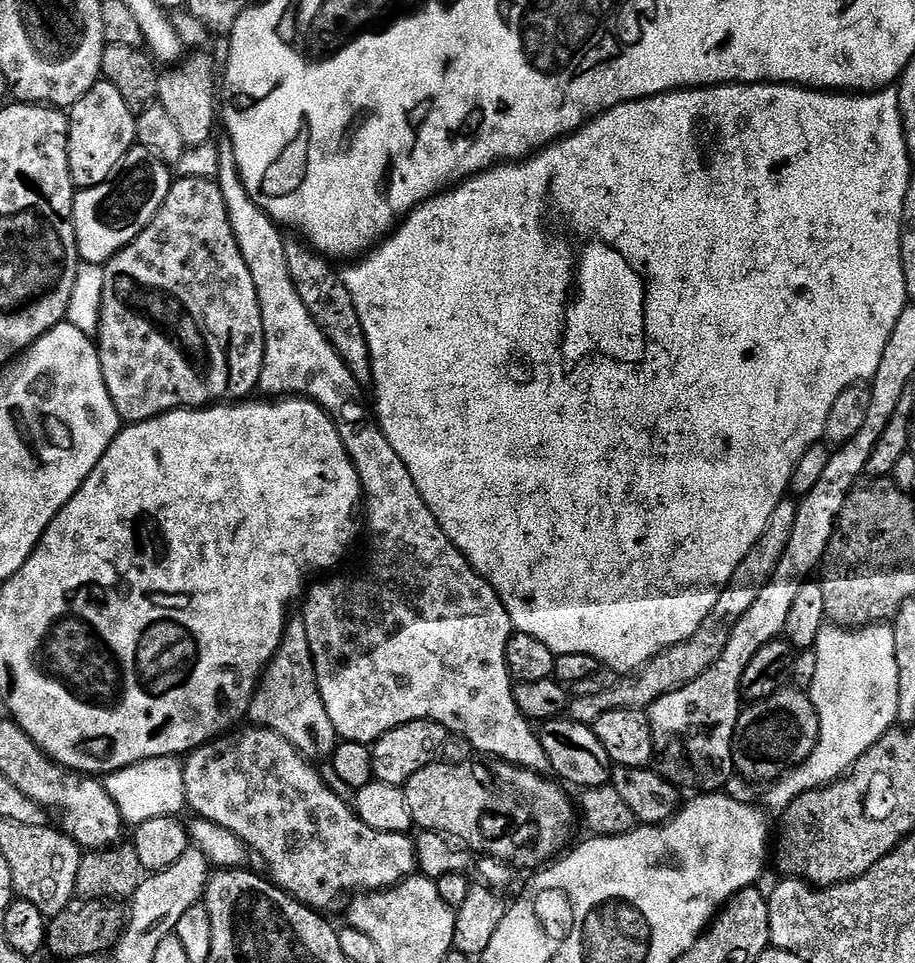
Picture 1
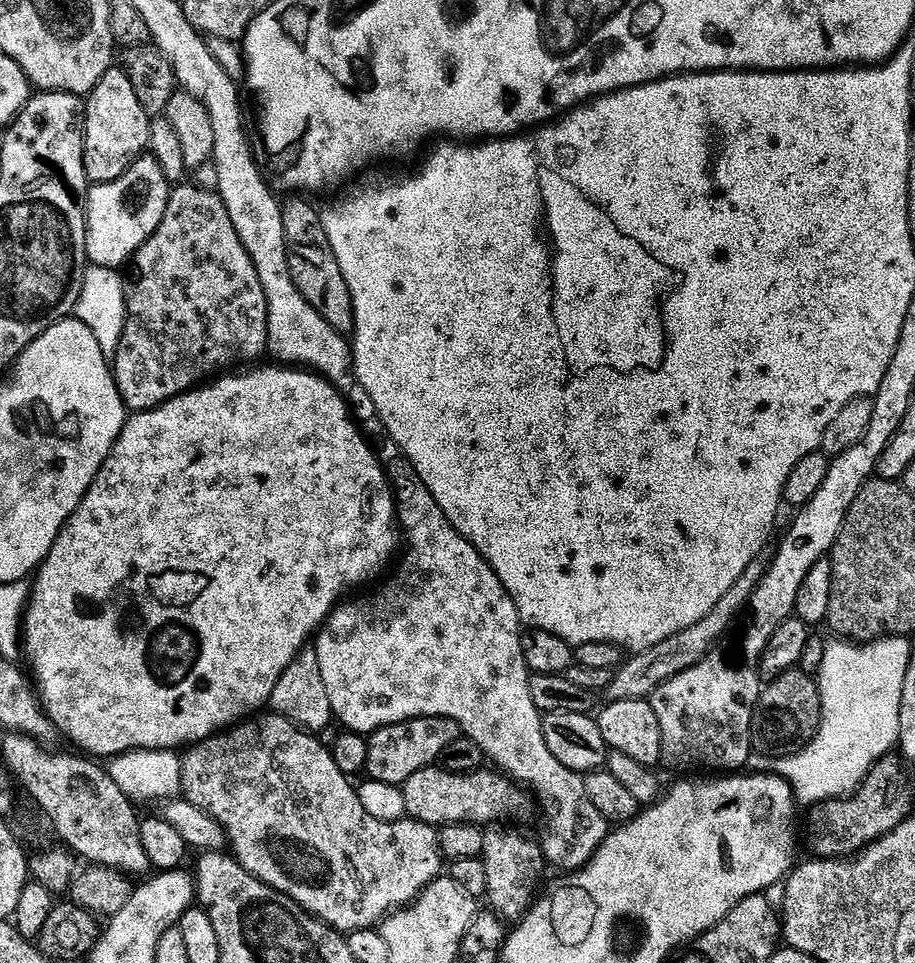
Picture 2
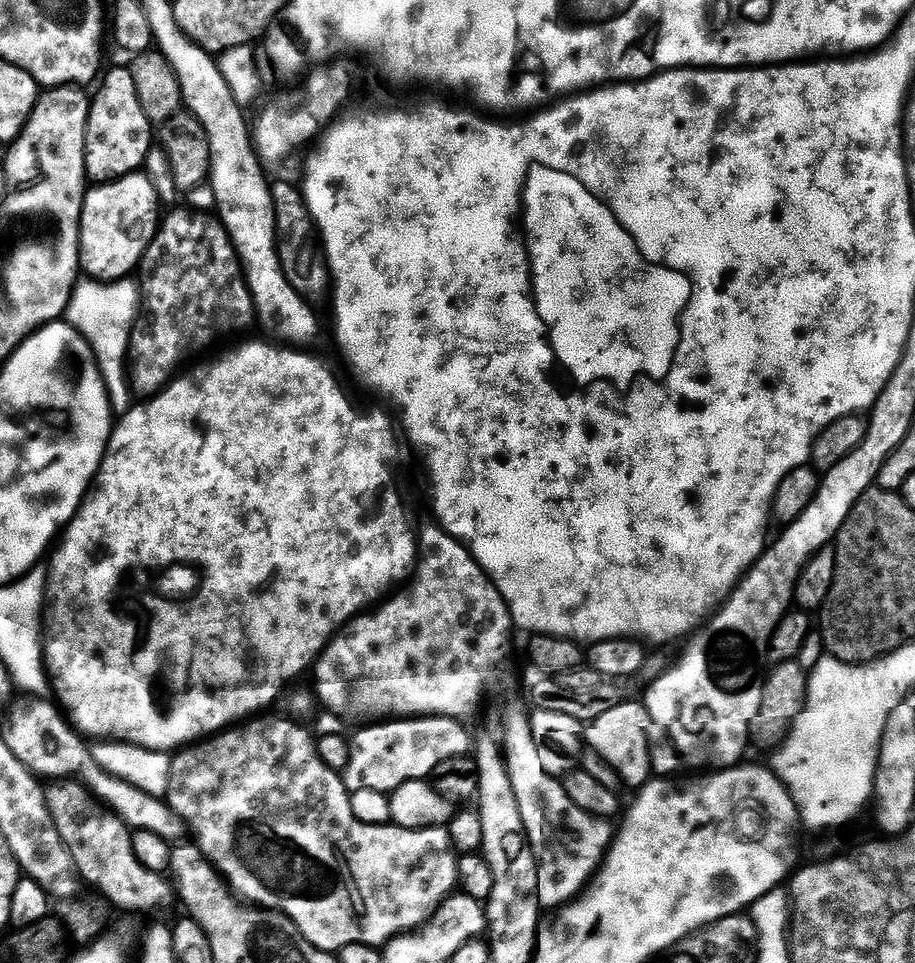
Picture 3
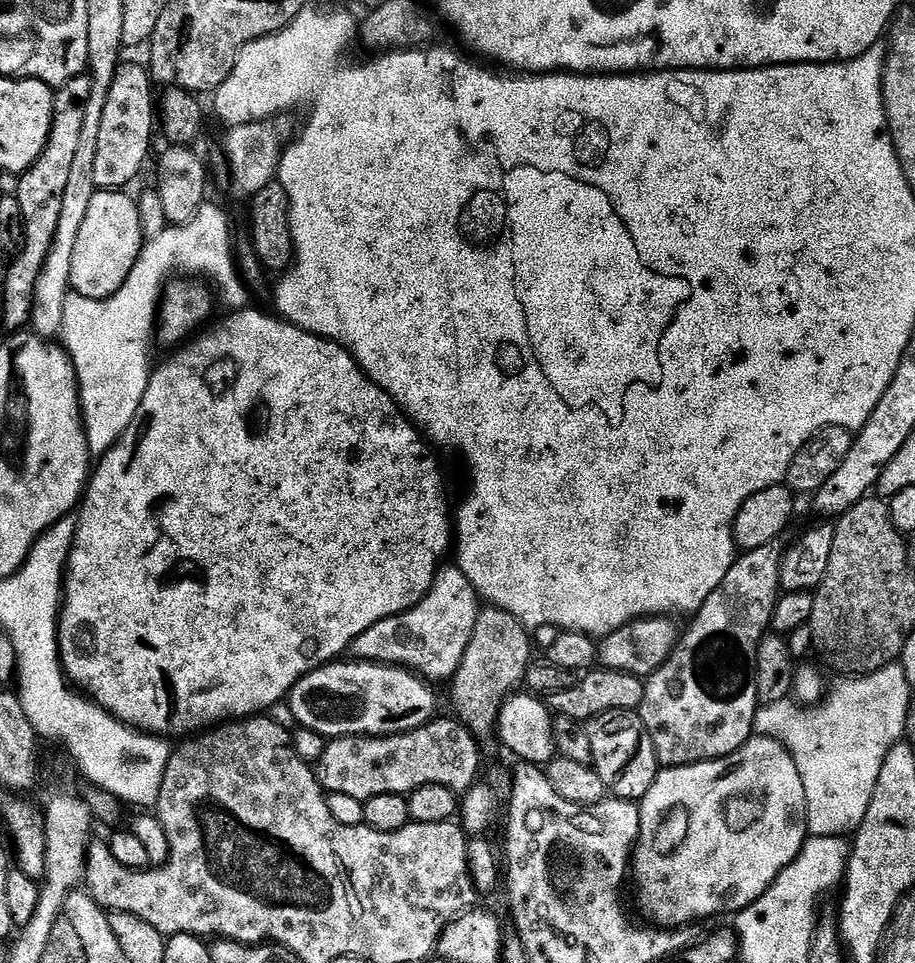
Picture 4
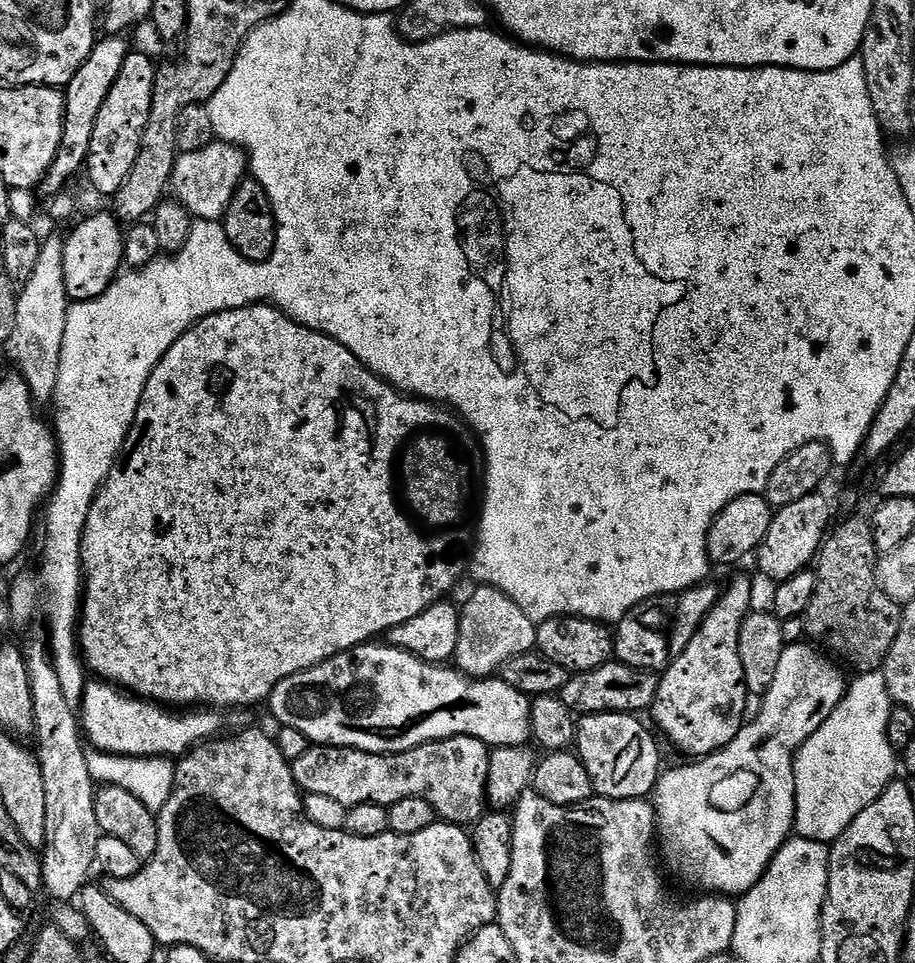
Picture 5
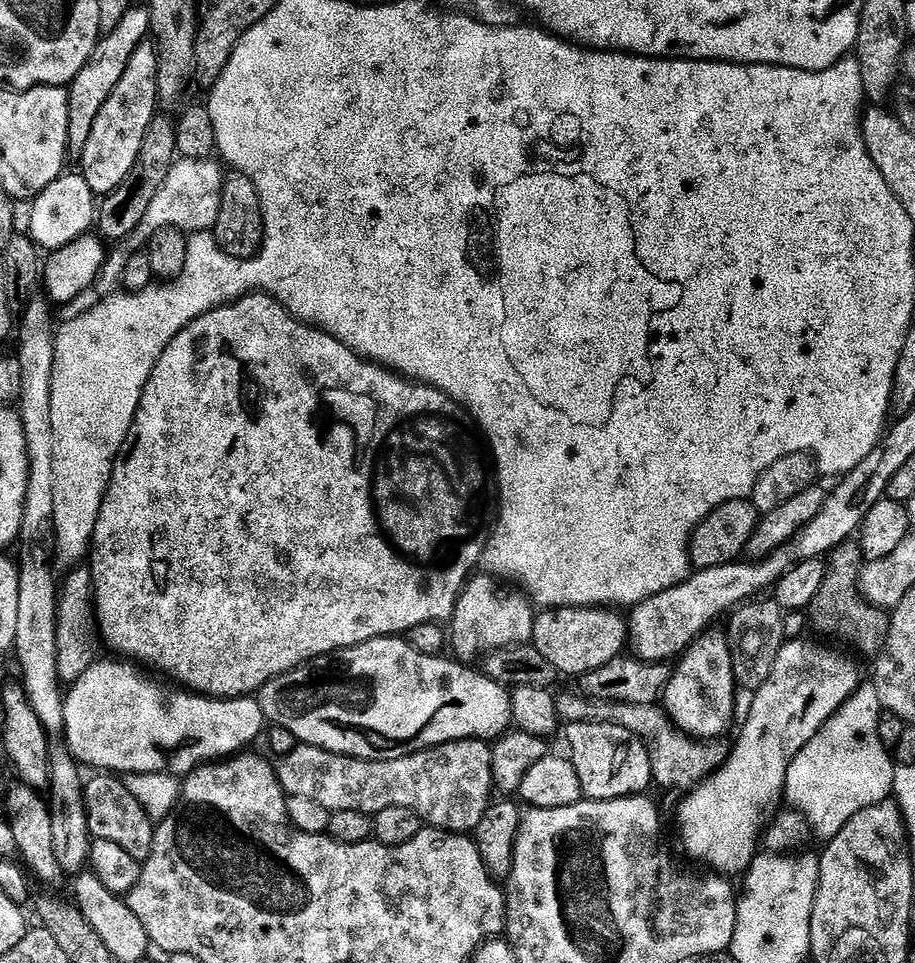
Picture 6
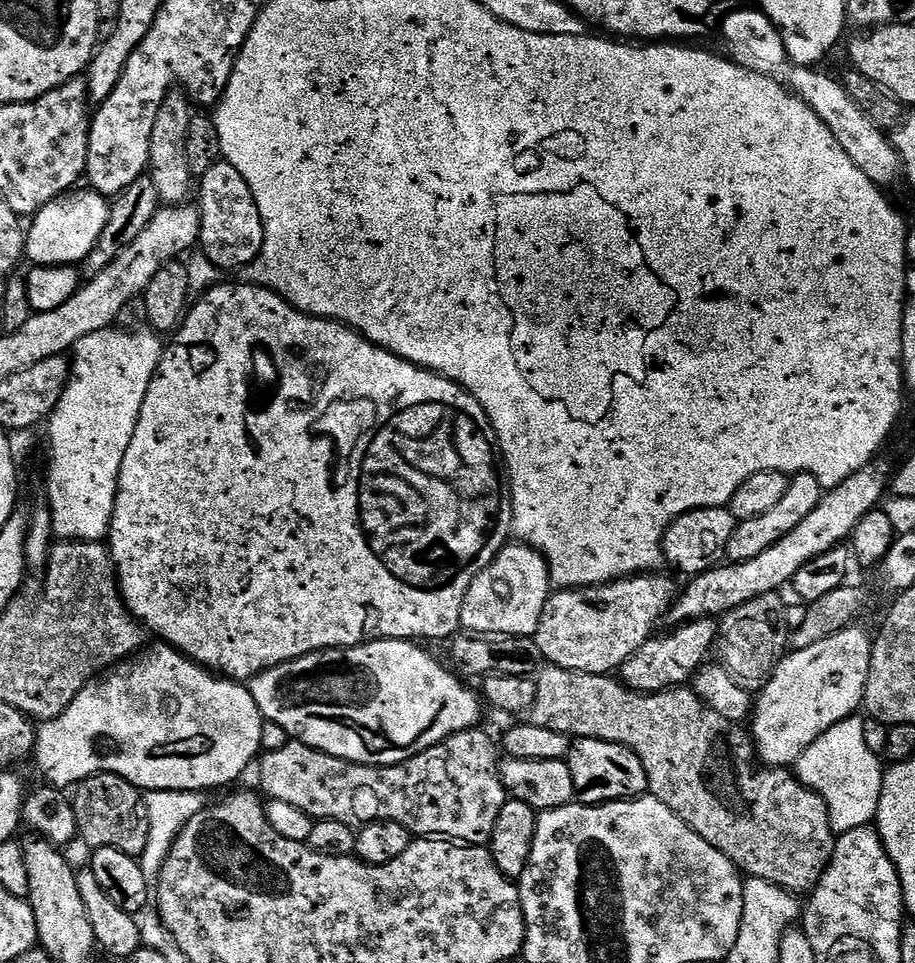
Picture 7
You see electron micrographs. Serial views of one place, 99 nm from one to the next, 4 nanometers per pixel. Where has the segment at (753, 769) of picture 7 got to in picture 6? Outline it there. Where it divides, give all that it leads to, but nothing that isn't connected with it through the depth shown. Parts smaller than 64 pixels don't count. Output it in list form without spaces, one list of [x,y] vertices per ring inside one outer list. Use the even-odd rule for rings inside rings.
[[[583,691],[555,693],[557,714],[565,725],[607,722],[630,730],[643,742],[650,754],[652,779],[664,788],[695,789],[727,760],[729,749],[720,738],[697,738],[684,732],[679,724],[656,704],[612,704],[589,698]]]

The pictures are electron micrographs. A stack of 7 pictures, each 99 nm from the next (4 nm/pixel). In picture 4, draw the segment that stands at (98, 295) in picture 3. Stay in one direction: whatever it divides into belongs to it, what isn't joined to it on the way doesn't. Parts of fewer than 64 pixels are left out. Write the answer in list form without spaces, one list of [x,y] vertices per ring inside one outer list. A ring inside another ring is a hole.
[[[206,202],[198,210],[198,214],[194,214],[190,223],[183,226],[164,226],[153,240],[151,237],[134,262],[134,270],[130,270],[126,282],[110,298],[87,300],[85,296],[75,294],[66,298],[59,335],[64,336],[62,347],[72,360],[72,369],[76,371],[76,387],[80,389],[80,414],[84,421],[89,453],[109,452],[130,426],[134,414],[138,414],[138,406],[148,389],[148,351],[154,345],[154,325],[158,320],[162,289],[173,274],[180,273],[211,282],[218,293],[219,303],[221,300],[228,310],[240,310],[247,305],[244,304],[248,300],[248,292],[243,284],[245,281],[238,271],[238,260],[234,252],[232,256],[232,228],[228,225],[227,214],[218,205]]]

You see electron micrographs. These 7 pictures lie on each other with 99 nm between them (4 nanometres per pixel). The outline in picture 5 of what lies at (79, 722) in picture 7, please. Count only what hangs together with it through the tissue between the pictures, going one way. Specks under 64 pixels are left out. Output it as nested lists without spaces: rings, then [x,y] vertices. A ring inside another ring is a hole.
[[[95,683],[85,687],[82,701],[82,732],[90,744],[92,739],[93,749],[112,752],[116,756],[179,758],[185,752],[192,751],[196,745],[221,735],[219,711],[188,710],[185,716],[179,716],[176,713],[179,711],[129,694],[113,683]]]

